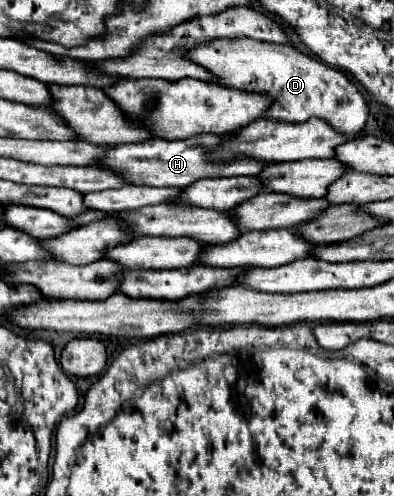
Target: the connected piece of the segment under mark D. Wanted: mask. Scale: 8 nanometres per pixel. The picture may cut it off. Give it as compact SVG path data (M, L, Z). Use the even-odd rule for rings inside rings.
M227 39L199 43L187 57L219 75L219 83L227 87L273 95L275 103L265 113L265 117L269 119L297 123L319 117L347 135L359 133L369 119L369 105L363 93L341 69L325 65L323 61L301 53L295 47L251 39Z

